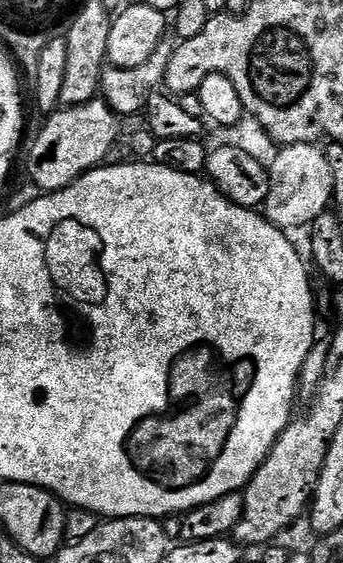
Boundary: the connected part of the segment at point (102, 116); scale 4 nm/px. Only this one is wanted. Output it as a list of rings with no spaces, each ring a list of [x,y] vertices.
[[[96,98],[83,105],[62,107],[52,113],[41,133],[29,148],[29,172],[42,193],[57,192],[73,184],[92,168],[100,168],[110,159],[109,151],[117,144],[119,116],[104,99]]]

